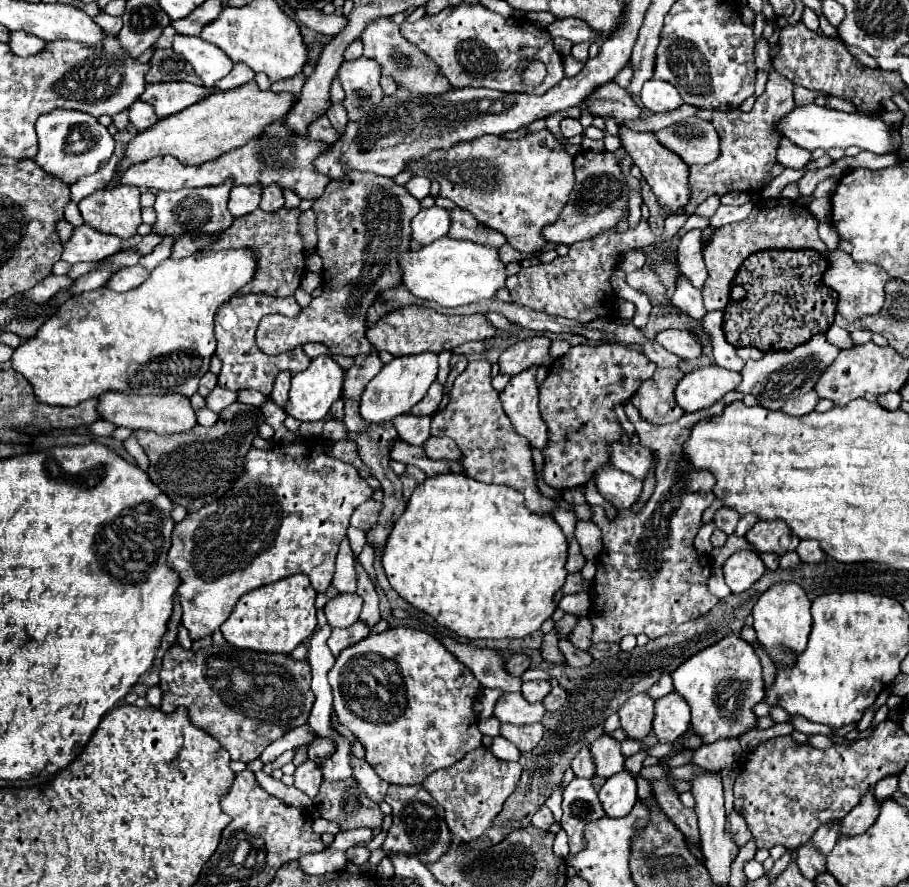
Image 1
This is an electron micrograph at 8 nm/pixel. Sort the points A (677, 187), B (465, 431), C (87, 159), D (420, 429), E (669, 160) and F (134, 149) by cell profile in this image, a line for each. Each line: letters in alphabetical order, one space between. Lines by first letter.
A E
B
C
D
F

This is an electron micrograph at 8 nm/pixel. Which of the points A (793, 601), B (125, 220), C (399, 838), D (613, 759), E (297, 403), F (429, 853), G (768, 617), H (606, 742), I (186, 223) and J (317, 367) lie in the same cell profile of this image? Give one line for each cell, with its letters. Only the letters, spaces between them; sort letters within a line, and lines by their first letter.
A G
B
C F
D H
E J
I

